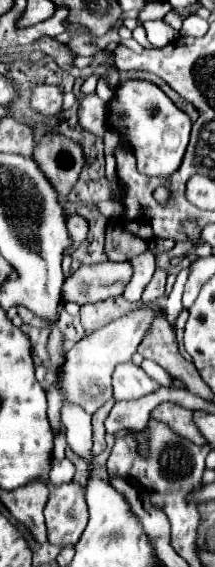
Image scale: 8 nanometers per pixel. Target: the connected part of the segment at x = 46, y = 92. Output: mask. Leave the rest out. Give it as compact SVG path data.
M35 86L31 92L31 108L43 116L59 114L61 92L55 86Z

